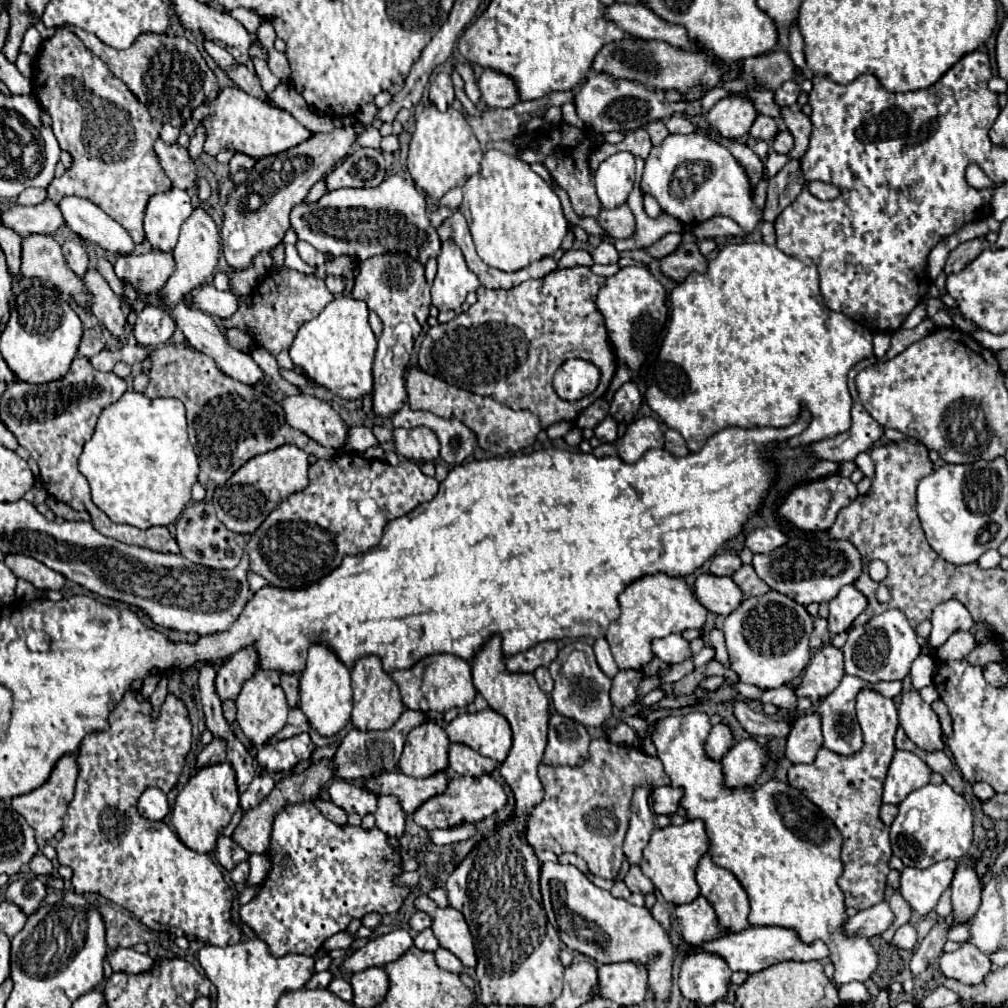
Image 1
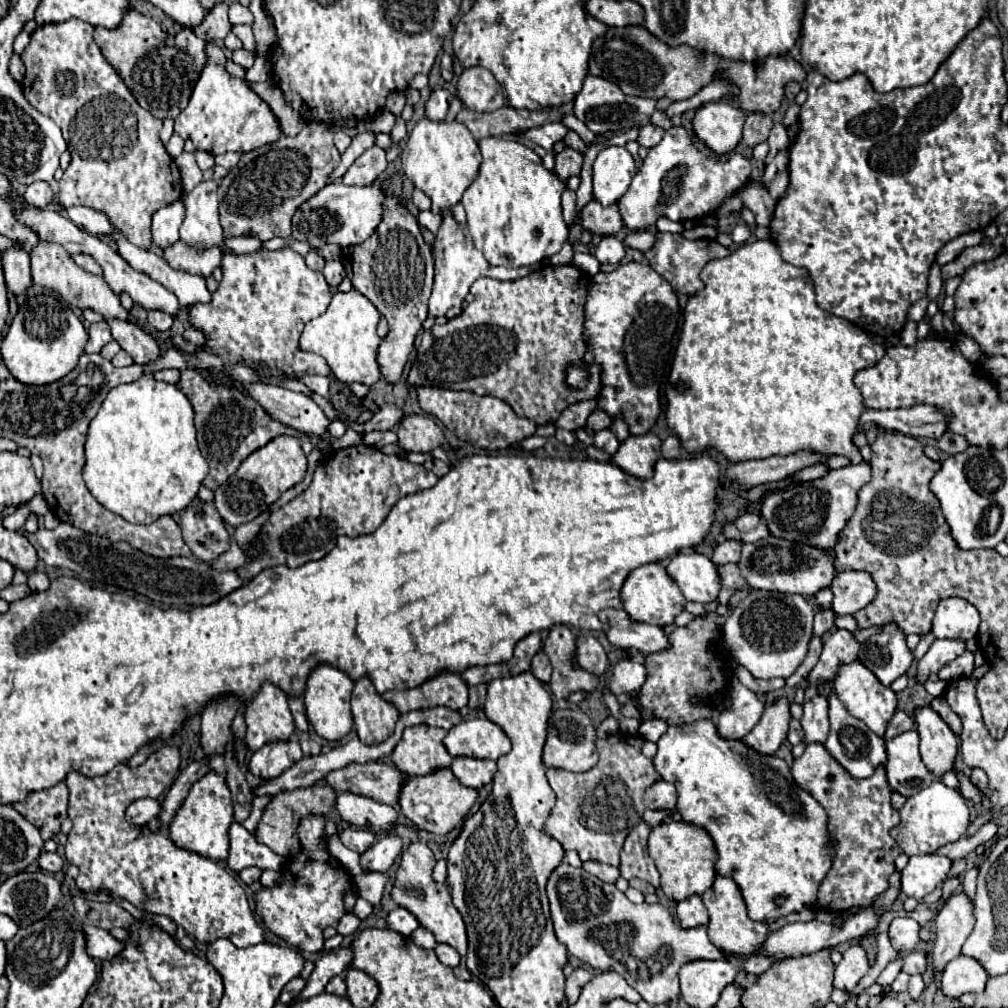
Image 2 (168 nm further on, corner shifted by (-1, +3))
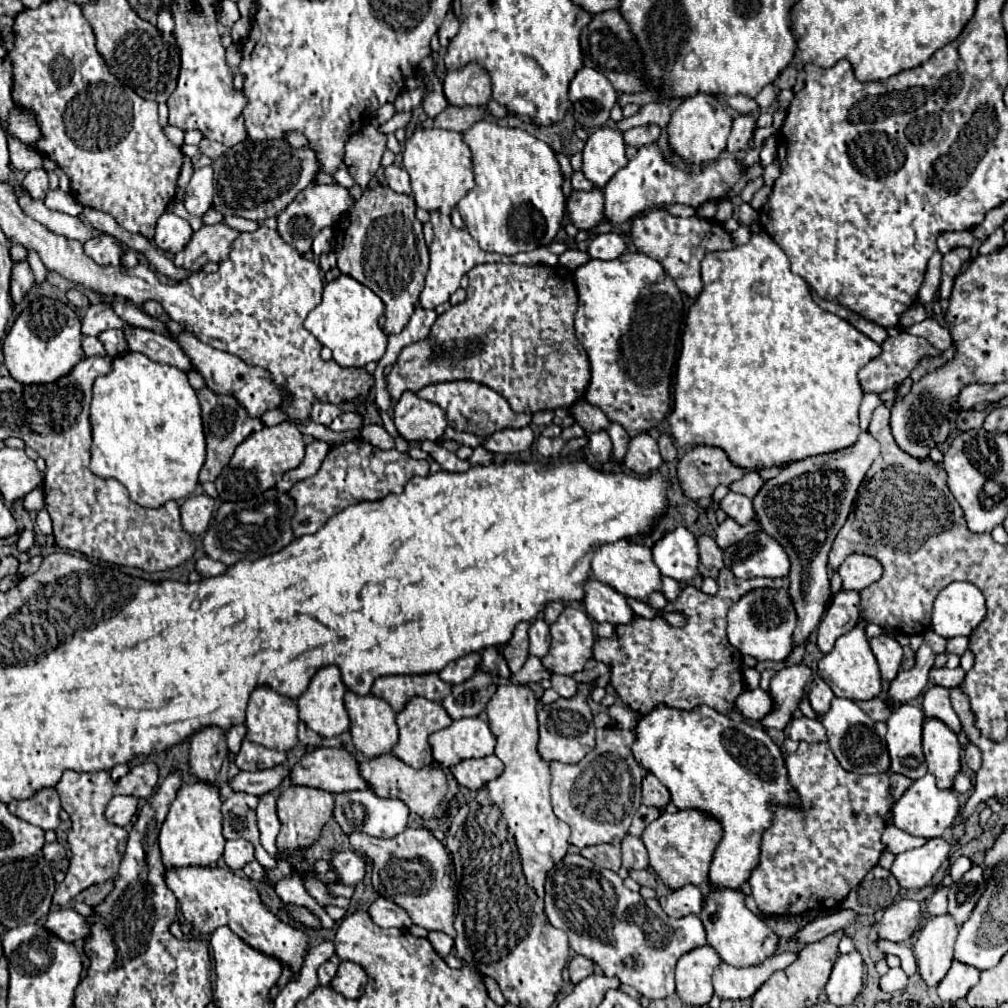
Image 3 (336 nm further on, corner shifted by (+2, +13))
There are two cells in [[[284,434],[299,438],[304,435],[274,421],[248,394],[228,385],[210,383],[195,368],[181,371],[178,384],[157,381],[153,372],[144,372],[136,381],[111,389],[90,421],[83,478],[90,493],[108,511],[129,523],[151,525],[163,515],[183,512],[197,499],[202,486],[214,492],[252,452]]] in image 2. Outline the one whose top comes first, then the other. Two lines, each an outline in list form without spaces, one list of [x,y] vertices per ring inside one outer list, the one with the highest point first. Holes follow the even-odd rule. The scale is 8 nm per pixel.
[[[195,368],[181,371],[181,379],[177,386],[194,408],[198,446],[209,466],[203,487],[213,492],[238,470],[246,457],[256,449],[264,447],[274,437],[287,434],[302,438],[304,435],[292,427],[274,421],[257,401],[248,397],[248,394],[228,385],[210,383]]]
[[[153,372],[111,389],[90,421],[83,469],[86,487],[98,503],[129,523],[151,525],[163,515],[183,512],[197,499],[208,473],[208,462],[198,446],[192,404],[177,384],[157,381]]]

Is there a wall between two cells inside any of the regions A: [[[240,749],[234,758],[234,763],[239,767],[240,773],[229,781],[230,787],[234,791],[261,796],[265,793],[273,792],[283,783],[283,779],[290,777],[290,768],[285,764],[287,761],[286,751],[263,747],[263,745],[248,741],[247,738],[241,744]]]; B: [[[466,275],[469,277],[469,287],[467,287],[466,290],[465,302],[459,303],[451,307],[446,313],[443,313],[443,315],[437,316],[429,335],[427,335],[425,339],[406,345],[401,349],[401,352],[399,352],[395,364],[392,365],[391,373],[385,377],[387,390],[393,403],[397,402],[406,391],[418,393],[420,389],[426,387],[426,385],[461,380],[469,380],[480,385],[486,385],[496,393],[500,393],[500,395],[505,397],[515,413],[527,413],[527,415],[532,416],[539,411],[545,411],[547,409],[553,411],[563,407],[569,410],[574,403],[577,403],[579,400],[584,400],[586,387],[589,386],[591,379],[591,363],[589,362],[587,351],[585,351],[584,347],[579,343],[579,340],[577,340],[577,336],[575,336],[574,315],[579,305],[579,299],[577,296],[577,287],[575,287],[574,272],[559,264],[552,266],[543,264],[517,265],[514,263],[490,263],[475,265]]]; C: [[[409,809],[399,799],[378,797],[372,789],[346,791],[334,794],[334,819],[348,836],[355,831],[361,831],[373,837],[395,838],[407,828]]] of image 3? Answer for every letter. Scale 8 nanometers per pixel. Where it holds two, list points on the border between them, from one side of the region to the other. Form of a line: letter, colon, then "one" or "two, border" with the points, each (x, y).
A: two, border (284, 764), (275, 764), (257, 770), (240, 771)
B: one
C: one

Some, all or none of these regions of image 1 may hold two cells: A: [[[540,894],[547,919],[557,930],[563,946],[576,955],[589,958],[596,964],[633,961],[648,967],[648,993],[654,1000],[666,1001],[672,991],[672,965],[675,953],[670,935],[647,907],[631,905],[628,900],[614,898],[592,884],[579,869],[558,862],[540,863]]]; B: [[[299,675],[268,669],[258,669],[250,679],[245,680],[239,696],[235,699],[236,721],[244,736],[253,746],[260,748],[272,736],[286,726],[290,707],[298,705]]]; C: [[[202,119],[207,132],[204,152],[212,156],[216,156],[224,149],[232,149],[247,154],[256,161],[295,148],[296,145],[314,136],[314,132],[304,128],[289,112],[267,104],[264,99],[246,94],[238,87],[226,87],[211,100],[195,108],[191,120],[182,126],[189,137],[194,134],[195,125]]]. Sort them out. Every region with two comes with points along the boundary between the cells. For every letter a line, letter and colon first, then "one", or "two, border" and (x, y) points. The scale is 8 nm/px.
A: one
B: two, border (280, 672), (278, 674), (279, 685), (285, 694), (289, 707)
C: one

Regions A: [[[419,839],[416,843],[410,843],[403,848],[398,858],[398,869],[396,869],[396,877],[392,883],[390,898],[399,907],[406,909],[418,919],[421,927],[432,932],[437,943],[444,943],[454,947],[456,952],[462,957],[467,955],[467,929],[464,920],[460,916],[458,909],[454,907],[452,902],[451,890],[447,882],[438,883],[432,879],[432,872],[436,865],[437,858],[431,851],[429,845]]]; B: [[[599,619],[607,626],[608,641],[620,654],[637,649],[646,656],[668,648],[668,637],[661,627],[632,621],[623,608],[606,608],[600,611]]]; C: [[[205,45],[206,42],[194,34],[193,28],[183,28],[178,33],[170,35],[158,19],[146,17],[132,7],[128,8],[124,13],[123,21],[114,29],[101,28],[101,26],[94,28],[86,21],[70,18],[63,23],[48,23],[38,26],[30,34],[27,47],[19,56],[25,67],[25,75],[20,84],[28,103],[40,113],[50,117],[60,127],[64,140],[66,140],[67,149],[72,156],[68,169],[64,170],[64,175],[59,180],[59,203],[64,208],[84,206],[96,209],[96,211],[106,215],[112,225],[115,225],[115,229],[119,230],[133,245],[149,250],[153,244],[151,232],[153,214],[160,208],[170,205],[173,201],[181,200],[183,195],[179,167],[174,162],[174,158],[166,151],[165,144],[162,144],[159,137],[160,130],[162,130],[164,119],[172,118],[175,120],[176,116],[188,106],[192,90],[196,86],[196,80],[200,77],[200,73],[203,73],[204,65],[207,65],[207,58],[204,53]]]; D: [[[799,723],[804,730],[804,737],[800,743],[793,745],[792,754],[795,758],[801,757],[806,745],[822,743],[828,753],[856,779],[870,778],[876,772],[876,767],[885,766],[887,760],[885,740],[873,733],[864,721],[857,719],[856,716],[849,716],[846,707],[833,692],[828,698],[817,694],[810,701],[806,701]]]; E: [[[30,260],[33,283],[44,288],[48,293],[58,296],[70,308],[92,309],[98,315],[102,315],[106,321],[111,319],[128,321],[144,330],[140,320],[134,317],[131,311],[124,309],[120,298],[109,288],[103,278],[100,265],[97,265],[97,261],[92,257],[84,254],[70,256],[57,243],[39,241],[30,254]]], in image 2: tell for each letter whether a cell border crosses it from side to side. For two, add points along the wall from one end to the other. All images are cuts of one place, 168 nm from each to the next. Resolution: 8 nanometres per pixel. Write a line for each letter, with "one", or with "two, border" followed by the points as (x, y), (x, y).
A: one
B: one
C: two, border (94, 28), (93, 40), (133, 98), (153, 116), (162, 120)
D: two, border (827, 698), (829, 728), (827, 737), (822, 743)
E: two, border (72, 256), (71, 258), (82, 268), (102, 276)

